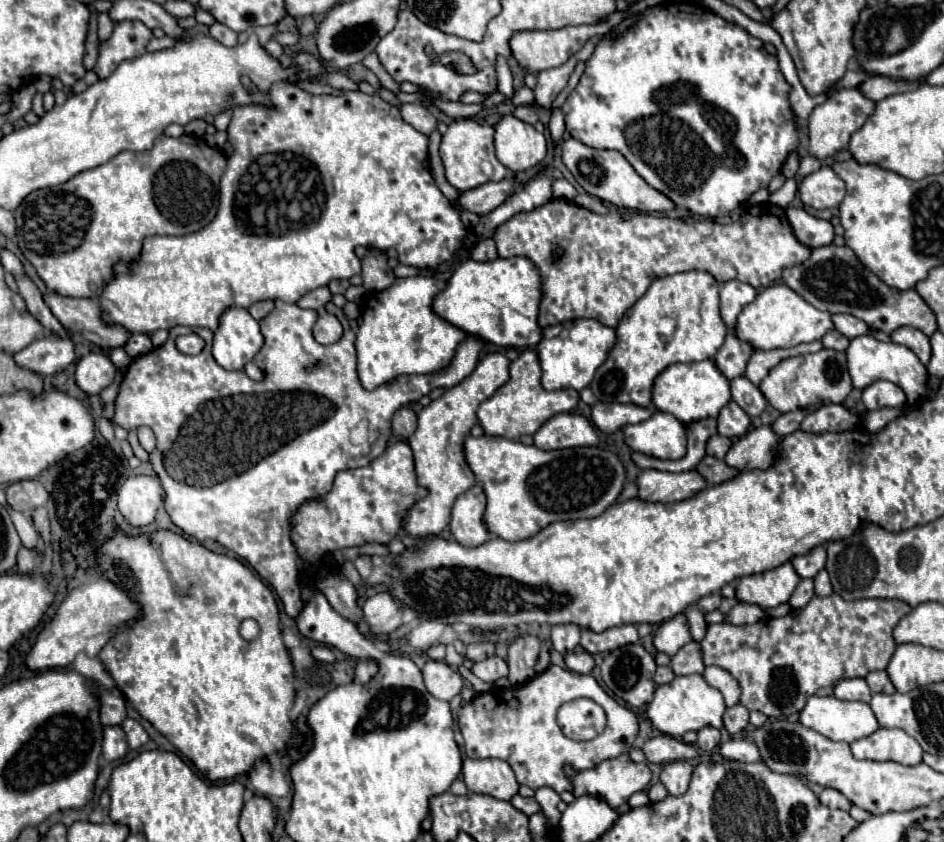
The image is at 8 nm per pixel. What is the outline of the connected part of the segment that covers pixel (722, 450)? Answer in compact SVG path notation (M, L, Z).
M714 434L714 438L710 438L710 442L706 444L706 454L722 460L726 456L726 452L730 450L730 446L732 446L732 440L730 438L720 436L720 434Z

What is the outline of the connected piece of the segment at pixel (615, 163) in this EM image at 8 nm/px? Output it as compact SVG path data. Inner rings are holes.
M574 138L566 140L562 144L562 162L564 166L572 172L576 182L592 196L598 196L602 202L610 202L618 208L626 210L636 210L642 214L652 214L652 212L670 212L674 210L674 204L670 198L648 186L640 174L630 166L630 162L616 150L596 150L590 148Z

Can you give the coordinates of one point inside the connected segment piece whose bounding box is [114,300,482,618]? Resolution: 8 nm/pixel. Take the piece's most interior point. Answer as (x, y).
(228, 476)

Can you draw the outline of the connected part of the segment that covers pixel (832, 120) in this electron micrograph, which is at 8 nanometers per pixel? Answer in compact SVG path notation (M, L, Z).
M842 88L832 98L828 98L824 104L816 106L814 112L808 118L808 144L810 154L816 158L828 158L840 152L848 142L852 132L860 130L866 122L866 118L874 112L874 102L868 100L860 88Z

